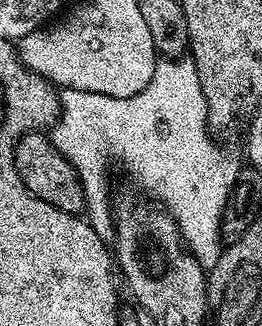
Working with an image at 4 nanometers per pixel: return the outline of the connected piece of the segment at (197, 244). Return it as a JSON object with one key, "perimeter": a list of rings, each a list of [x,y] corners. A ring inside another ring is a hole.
{"perimeter":[[[192,59],[158,60],[151,83],[147,83],[139,95],[131,95],[127,99],[74,89],[61,89],[59,94],[61,114],[51,129],[51,140],[53,146],[71,163],[71,167],[75,167],[83,183],[87,220],[94,231],[108,238],[115,229],[111,217],[109,221],[109,157],[114,157],[129,172],[130,179],[141,184],[143,192],[150,193],[157,200],[154,202],[164,206],[177,224],[181,240],[194,259],[202,263],[218,261],[223,248],[221,216],[229,198],[231,183],[237,180],[239,165],[227,154],[220,153],[216,143],[209,138],[209,108]]]}

